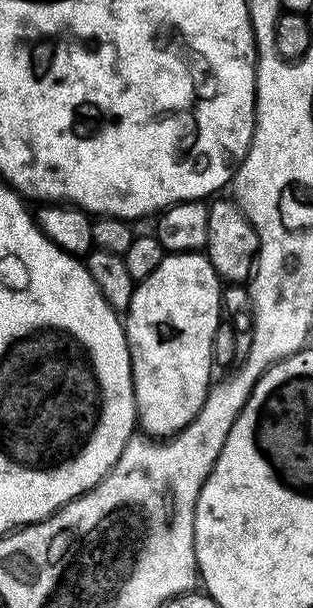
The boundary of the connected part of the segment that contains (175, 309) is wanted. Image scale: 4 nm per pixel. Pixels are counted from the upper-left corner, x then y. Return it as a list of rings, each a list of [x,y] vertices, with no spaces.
[[[198,251],[163,254],[156,273],[135,286],[124,326],[134,374],[136,423],[147,436],[165,441],[200,413],[212,386],[210,369],[222,290],[209,259]]]

